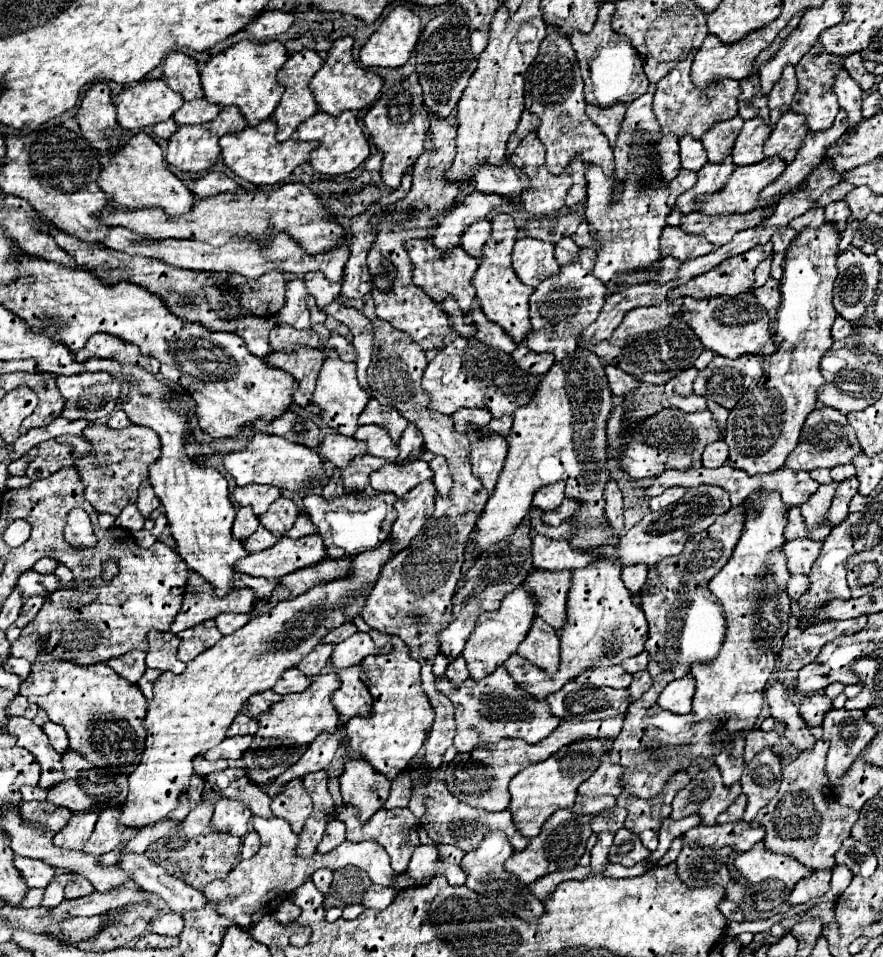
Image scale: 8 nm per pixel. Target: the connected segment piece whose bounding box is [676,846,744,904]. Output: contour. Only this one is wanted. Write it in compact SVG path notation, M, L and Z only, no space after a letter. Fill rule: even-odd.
M684 846L676 866L678 866L678 878L688 888L702 888L702 886L722 886L726 890L726 898L742 904L744 898L744 886L734 884L730 878L730 872L726 868L728 856L732 854L732 848L688 848Z

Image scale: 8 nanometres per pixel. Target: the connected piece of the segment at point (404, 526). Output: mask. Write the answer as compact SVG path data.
M424 480L418 486L414 486L404 498L396 500L394 508L398 510L398 518L392 524L392 540L396 542L394 544L394 552L400 552L402 548L406 548L410 544L410 540L420 532L420 528L424 526L426 518L432 516L432 512L434 512L434 498L436 498L436 488L434 488L432 480Z

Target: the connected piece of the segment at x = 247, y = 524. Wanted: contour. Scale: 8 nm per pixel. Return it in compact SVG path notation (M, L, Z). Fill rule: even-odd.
M242 506L236 512L236 520L234 520L234 526L232 526L232 534L238 540L246 540L258 528L258 524L260 524L260 520L254 516L252 508L250 506Z

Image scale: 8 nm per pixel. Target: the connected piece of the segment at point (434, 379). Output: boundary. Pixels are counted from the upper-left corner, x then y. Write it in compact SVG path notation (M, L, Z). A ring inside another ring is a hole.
M454 338L448 346L444 346L436 358L432 362L428 362L424 376L422 376L422 390L428 392L430 396L430 404L428 408L434 412L442 412L442 414L454 414L458 408L466 406L466 408L482 408L486 406L492 416L500 418L504 414L512 416L512 412L520 406L528 402L528 396L532 396L532 388L536 388L536 384L540 382L538 376L528 376L524 372L520 372L514 364L510 354L506 352L498 352L494 348L490 348L488 344L476 340L476 338Z

